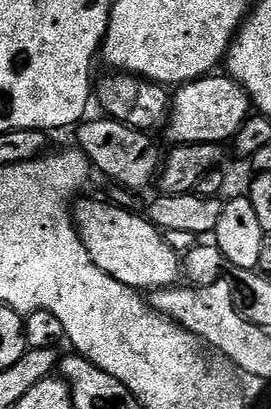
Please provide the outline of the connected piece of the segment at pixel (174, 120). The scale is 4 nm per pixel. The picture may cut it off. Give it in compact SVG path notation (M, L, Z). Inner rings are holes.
M208 75L201 77L197 81L188 81L174 94L171 102L171 115L165 133L172 137L172 142L180 145L192 145L201 143L202 145L219 145L223 141L230 142L239 134L239 129L247 122L248 117L253 113L253 102L246 90L229 75L215 77L219 75Z

